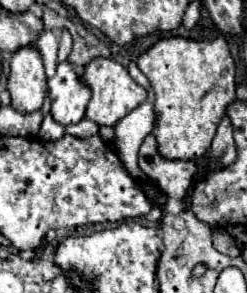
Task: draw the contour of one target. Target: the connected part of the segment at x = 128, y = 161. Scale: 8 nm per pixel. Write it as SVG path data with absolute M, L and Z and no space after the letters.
M131 62L127 67L128 73L132 78L148 92L148 100L138 106L136 110L132 110L130 114L126 114L116 126L116 140L114 140L114 150L118 154L118 158L122 160L124 168L128 170L128 174L134 180L144 182L146 174L138 168L138 148L142 146L144 138L152 132L154 126L154 92L148 82L148 79L139 70L135 62Z

